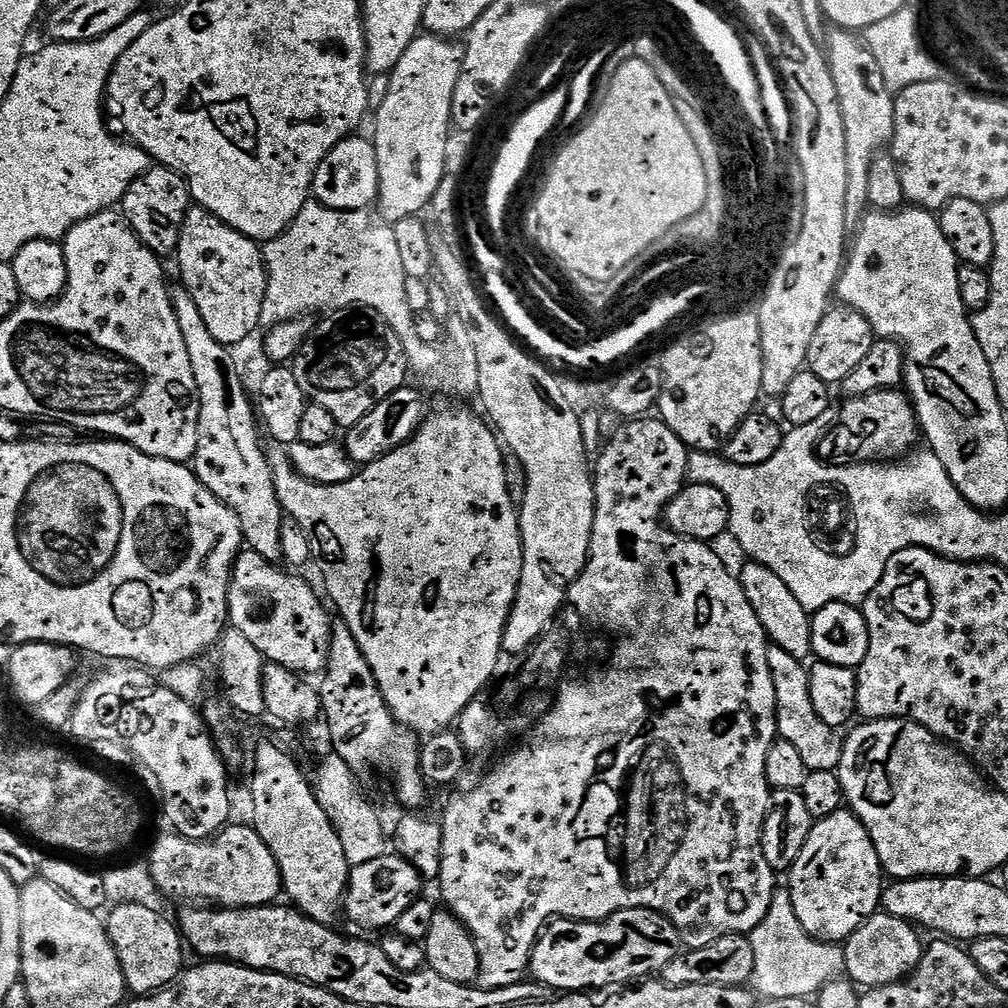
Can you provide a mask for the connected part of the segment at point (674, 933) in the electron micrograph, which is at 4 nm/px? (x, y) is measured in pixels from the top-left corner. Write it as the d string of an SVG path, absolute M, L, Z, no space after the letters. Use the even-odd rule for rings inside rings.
M627 908L604 920L566 920L557 918L545 927L532 951L530 976L537 984L562 992L586 992L590 988L605 988L611 984L631 985L653 974L663 973L675 956L681 955L680 931L660 912L649 908Z

